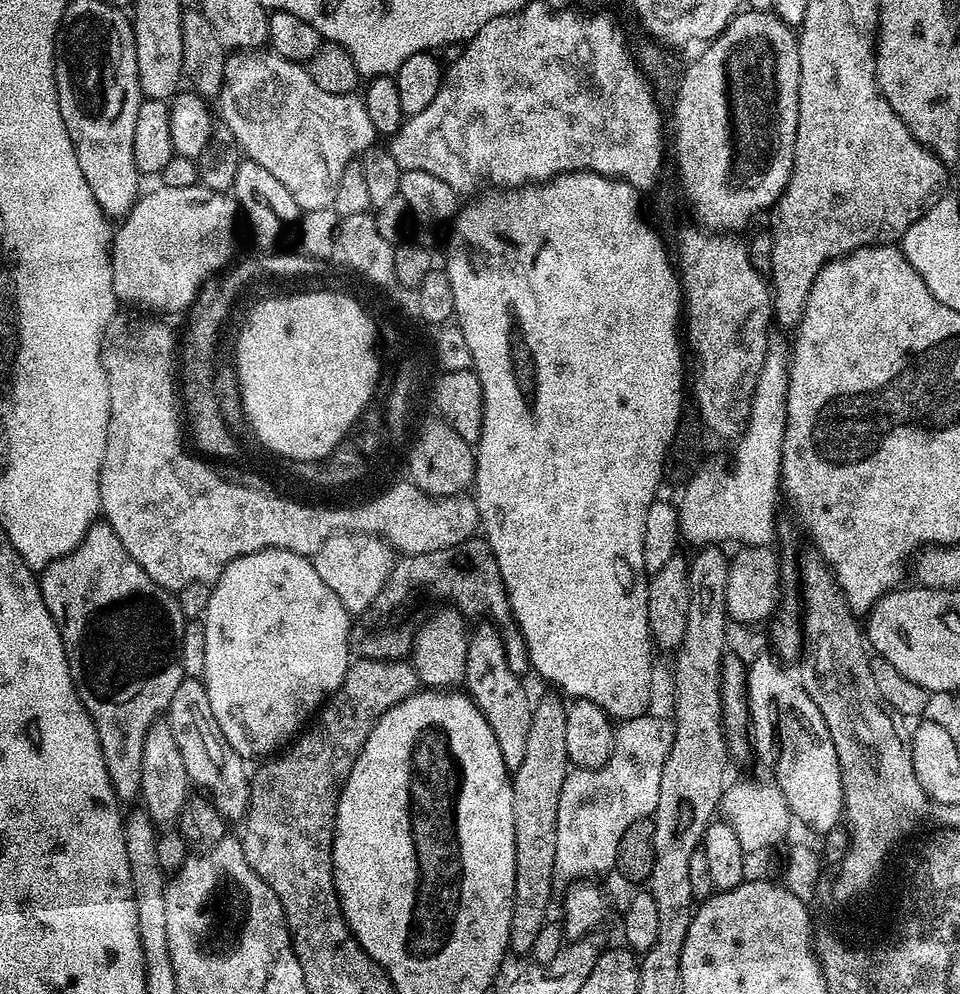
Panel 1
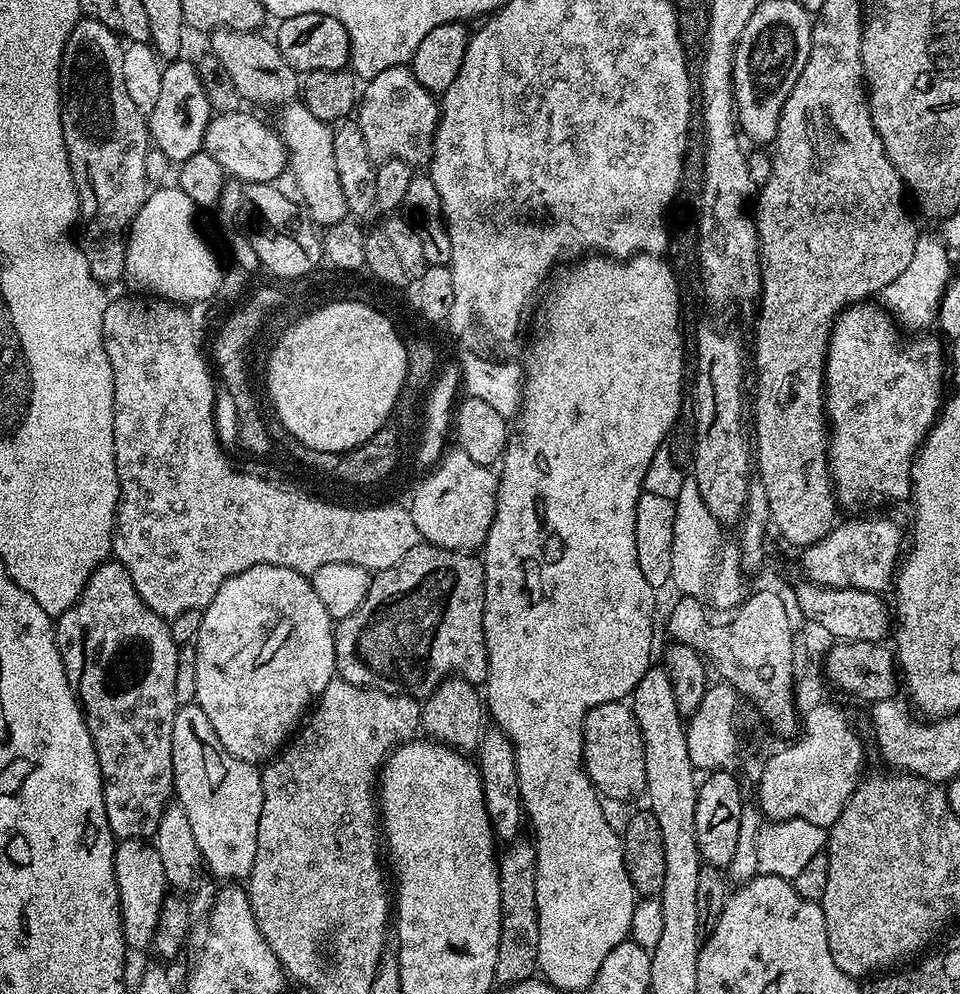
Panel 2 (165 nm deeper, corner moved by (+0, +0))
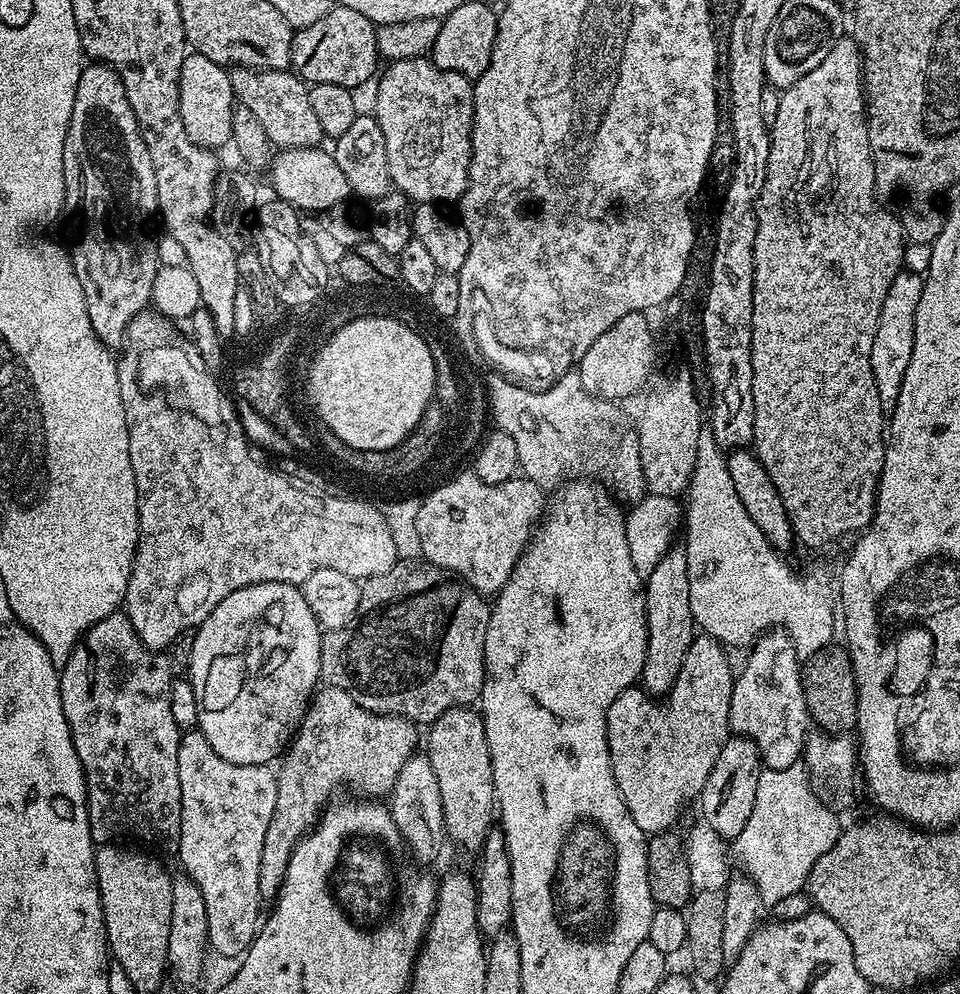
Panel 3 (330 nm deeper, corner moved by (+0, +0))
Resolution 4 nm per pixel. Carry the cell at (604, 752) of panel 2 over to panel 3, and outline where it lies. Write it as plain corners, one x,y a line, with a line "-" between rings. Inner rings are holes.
697,635
686,654
686,662
682,662
675,689
668,693
663,702
657,702
643,687
633,686
623,694
624,712
613,710
606,717
606,738
614,782
622,802
626,804
626,810
630,812
630,818
634,818
638,830
645,834
667,832
673,827
672,823
680,812
680,804
687,800
695,801
699,797
700,791
706,786
706,778
710,778
710,770
724,741
729,739
728,711
733,681
730,676
728,678
728,660
724,652
725,645
713,636
-
692,680
716,680
716,696
704,696
704,716
708,716
708,756
704,756
704,736
696,736
696,720
700,720
700,700
696,700
696,696
700,696
700,684
692,688

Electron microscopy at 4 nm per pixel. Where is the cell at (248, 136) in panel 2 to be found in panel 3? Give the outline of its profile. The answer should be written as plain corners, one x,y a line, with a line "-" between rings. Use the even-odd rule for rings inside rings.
323,147
314,148
285,148
277,151
273,155
270,165
270,173
272,172
272,188
279,199
285,200
287,204
292,204
301,213
321,212
327,213
336,207
337,204
343,204
352,196
350,186
346,182
346,176
342,174
342,170
338,166
338,162
332,157
331,151
325,150

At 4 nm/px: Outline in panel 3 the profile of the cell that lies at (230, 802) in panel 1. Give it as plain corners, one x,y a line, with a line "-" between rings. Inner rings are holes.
188,730
178,746
178,782
182,786
180,864
206,901
208,942
220,956
243,957
262,920
258,866
266,826
274,818
276,774
267,764
226,762
199,730

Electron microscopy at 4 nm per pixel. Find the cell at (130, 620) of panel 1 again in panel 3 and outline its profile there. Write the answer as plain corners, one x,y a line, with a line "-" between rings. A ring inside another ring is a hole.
123,611
111,612
102,622
98,622
80,637
76,649
68,655
68,661
59,669
60,693
62,694
62,710
66,714
66,722
70,726
70,734
74,738
74,750
78,750
78,762
82,762
84,781
88,791
88,817
90,818
90,834
96,846
115,845
123,842
128,846
139,846
144,850
164,852
167,848
179,849
180,823
182,822
182,786
178,782
178,746
182,729
174,722
174,714
170,714
170,686
174,673
168,665
167,655
153,652
138,638
130,618

